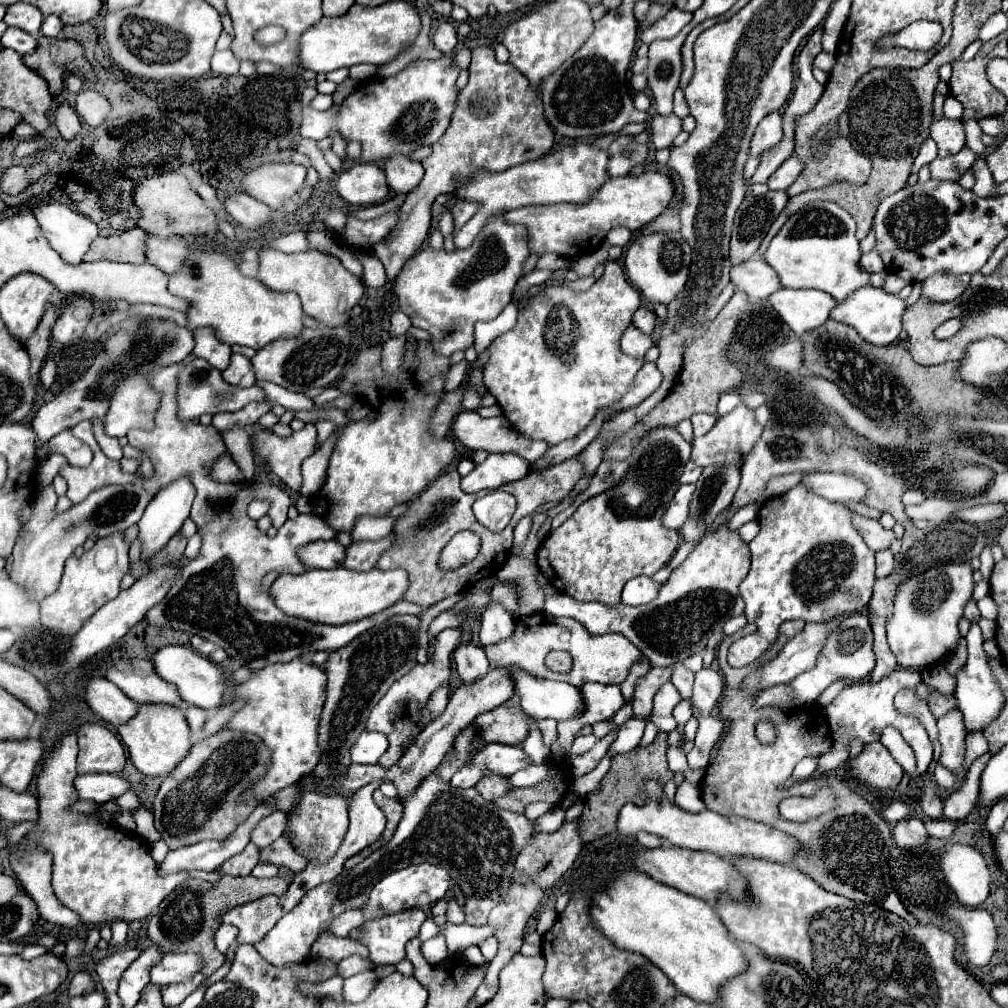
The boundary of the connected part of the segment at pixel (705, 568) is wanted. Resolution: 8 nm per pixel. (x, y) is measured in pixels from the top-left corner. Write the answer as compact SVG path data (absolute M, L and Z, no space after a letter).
M730 513L726 522L719 525L713 533L709 533L707 537L703 537L703 541L689 553L689 557L683 561L681 567L677 567L667 583L663 583L659 587L659 595L647 603L647 605L639 605L639 607L631 607L625 603L617 603L617 605L605 605L605 603L579 603L567 595L557 595L557 597L547 597L545 601L545 611L555 615L555 617L573 617L579 623L583 623L587 627L587 631L591 631L593 635L605 635L607 631L623 631L623 635L627 635L641 651L643 655L647 655L647 659L655 665L655 667L667 667L673 663L681 663L687 657L701 653L707 647L709 637L715 631L721 631L727 619L735 617L735 615L743 615L745 603L739 595L739 583L747 577L749 573L749 565L751 565L751 555L749 555L749 545L739 537L737 531L731 531L728 522L733 513Z

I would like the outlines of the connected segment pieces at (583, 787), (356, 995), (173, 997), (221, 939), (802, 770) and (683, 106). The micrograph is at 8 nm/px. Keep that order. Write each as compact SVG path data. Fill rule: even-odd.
M606 754L593 771L584 776L575 777L572 781L572 790L580 796L585 797L597 789L605 777L605 773L609 771L613 757L613 755Z
M363 971L359 975L353 975L345 979L343 999L347 1003L359 1003L367 999L367 993L371 993L371 987L375 987L375 983L377 983L377 975L373 971Z
M193 975L187 983L177 983L177 985L165 985L163 987L163 1003L165 1007L171 1007L171 1005L181 1005L183 999L193 993L197 987L201 987L203 983L207 981L207 975Z
M221 925L219 929L217 929L217 933L215 933L215 945L217 945L217 949L221 951L221 953L225 953L227 951L227 947L235 941L235 937L237 937L237 927L233 927L233 925Z
M805 757L797 763L797 767L793 771L793 777L799 779L799 781L809 779L815 773L815 769L817 769L817 757Z
M681 87L675 91L675 109L673 109L673 113L675 113L677 117L681 117L681 119L689 115L689 105L687 105L687 101L685 101L685 95Z

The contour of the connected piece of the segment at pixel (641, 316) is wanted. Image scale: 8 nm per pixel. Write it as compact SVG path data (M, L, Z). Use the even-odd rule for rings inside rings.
M639 307L637 313L635 313L635 317L633 317L633 323L635 323L635 327L637 327L639 331L643 331L645 335L651 335L653 329L655 329L657 317L655 317L655 313L653 313L651 309Z

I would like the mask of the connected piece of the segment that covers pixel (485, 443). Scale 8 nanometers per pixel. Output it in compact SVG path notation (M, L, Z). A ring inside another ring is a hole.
M461 411L453 421L453 433L455 433L455 439L461 441L467 449L473 449L473 451L485 449L489 453L515 453L515 455L527 459L529 463L543 457L543 453L549 447L547 443L523 437L519 431L515 431L515 427L511 427L511 423L507 423L507 419L503 419L503 415L485 419L477 411Z

